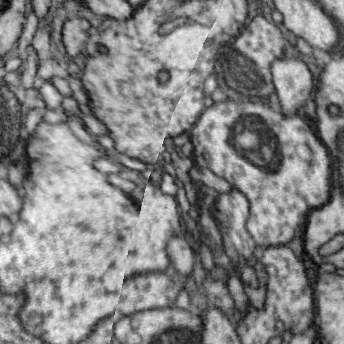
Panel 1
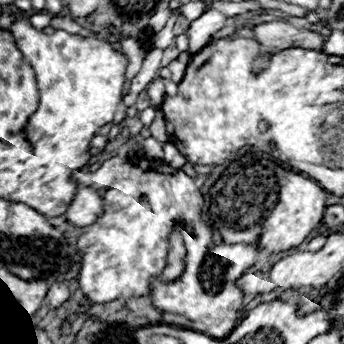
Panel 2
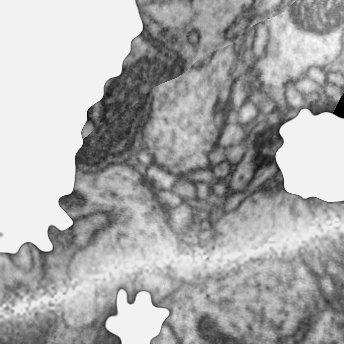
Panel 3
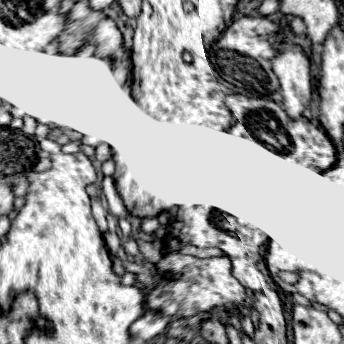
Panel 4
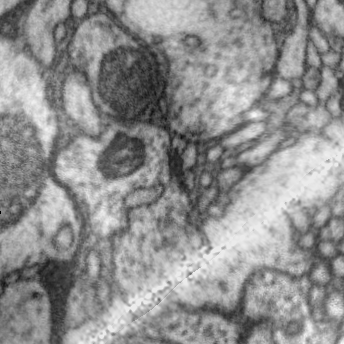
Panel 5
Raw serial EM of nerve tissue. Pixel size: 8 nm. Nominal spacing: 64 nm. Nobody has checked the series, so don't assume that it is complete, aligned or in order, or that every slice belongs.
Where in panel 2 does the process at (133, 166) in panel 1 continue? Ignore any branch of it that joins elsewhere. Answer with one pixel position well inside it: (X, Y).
(155, 99)

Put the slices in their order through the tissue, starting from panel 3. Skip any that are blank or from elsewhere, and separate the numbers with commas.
3, 2, 5, 4, 1

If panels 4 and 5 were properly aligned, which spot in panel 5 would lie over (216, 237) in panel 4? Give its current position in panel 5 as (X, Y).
(141, 175)

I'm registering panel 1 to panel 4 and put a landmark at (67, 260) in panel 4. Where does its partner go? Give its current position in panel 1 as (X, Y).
(78, 234)

